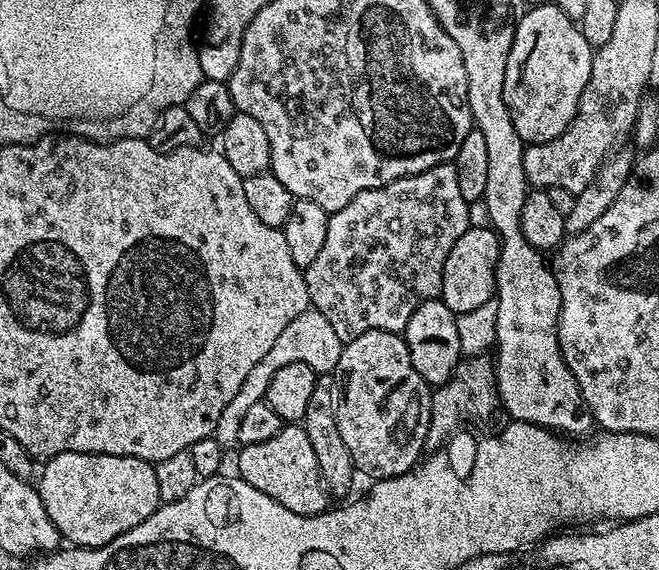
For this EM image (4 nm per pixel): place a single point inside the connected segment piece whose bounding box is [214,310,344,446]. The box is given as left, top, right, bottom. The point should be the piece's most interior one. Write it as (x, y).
(310, 339)

